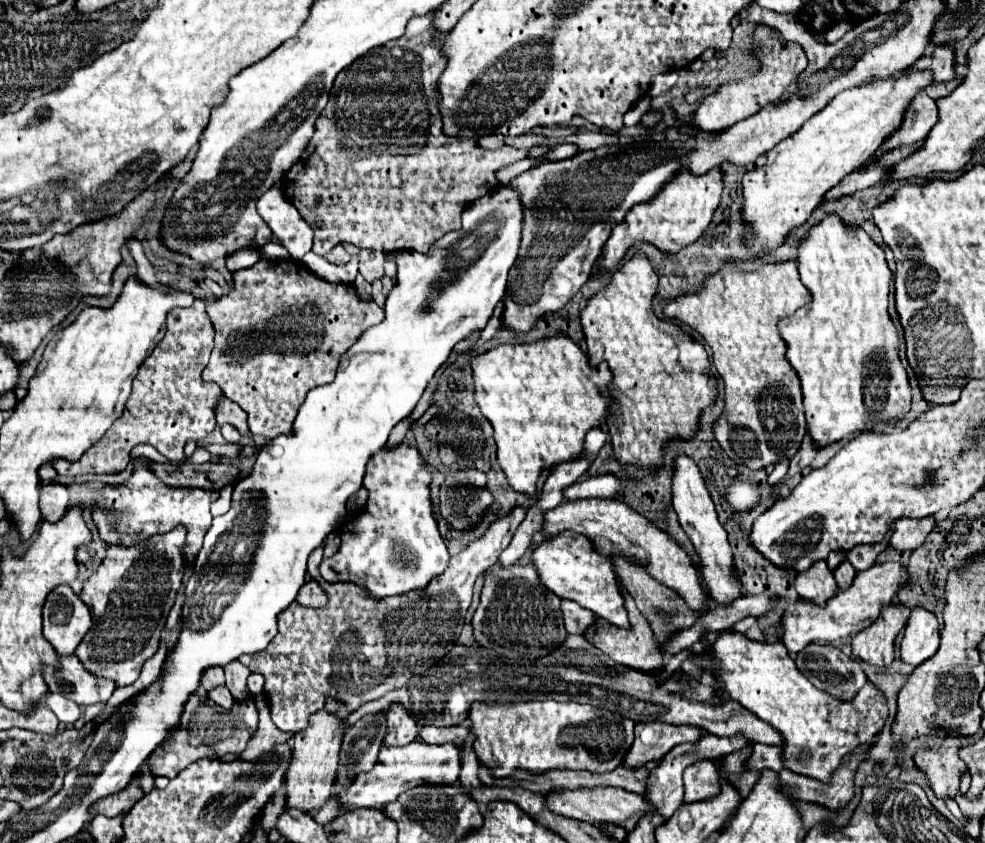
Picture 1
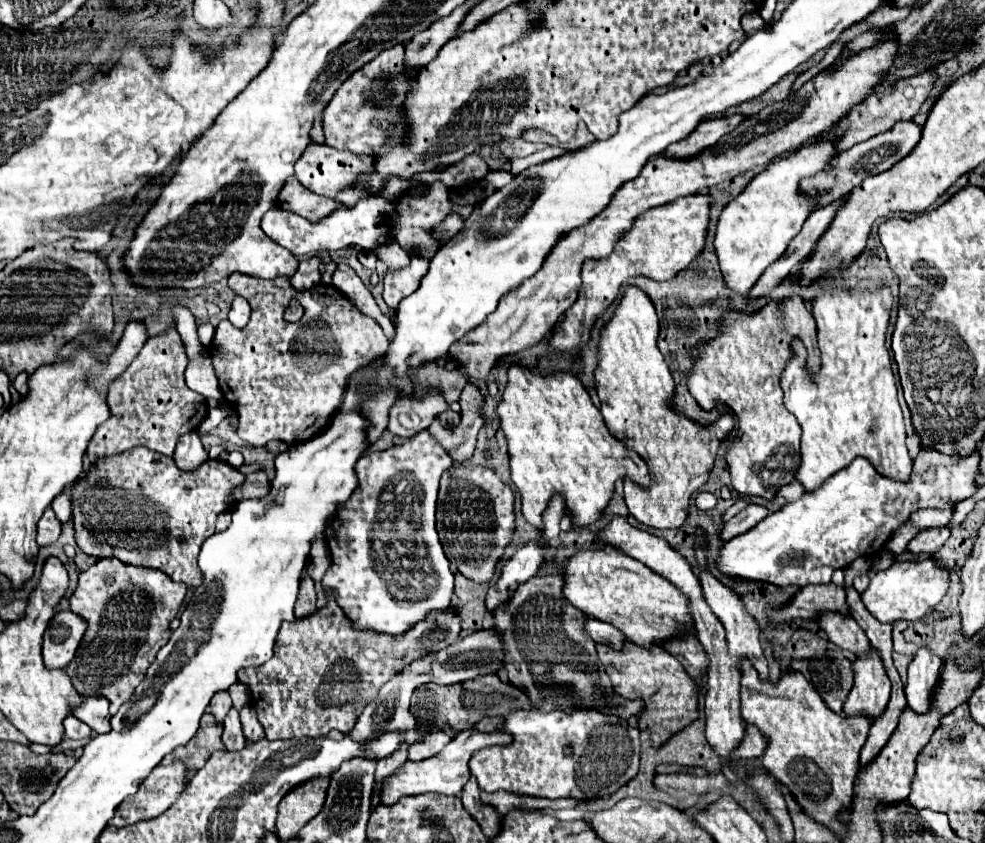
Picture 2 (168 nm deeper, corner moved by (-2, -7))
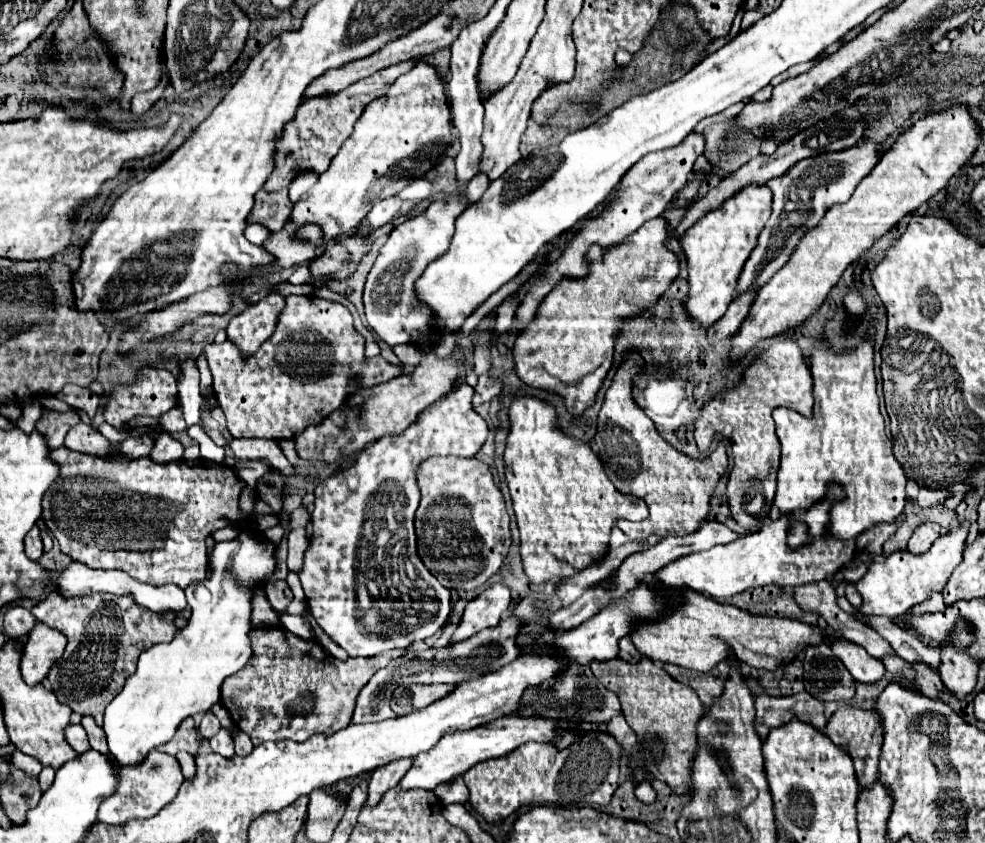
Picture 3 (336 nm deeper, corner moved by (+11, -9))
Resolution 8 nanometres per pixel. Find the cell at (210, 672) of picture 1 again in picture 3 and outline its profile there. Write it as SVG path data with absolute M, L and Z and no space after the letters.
M207 710L205 714L203 714L203 718L201 718L201 724L199 724L199 732L201 732L201 736L203 738L211 738L211 736L215 736L217 734L217 730L219 730L219 718L211 712L211 710Z

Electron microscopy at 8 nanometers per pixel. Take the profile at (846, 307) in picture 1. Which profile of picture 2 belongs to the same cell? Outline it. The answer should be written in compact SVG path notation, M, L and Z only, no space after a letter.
M884 286L878 294L872 294L872 292L858 292L858 290L850 290L850 292L834 292L834 294L826 294L822 298L818 298L816 302L812 302L812 314L814 314L814 320L818 324L818 340L820 340L820 352L822 352L822 370L814 376L806 374L804 372L804 358L806 358L806 350L802 348L802 342L800 340L794 340L792 344L792 350L794 350L794 358L790 360L790 364L786 366L784 374L782 374L782 390L784 390L784 406L796 416L798 424L802 426L802 438L800 438L800 468L796 472L796 480L804 486L804 492L814 492L816 488L822 486L822 482L832 476L834 472L838 472L840 468L846 468L856 456L862 456L866 458L878 474L886 476L886 478L892 478L892 480L900 480L900 482L906 482L910 478L910 472L912 472L912 460L908 456L908 448L906 448L906 428L904 428L904 418L902 418L902 410L900 410L900 404L898 404L898 390L896 390L896 380L894 380L894 374L892 374L892 362L890 362L890 354L888 354L888 348L886 348L886 330L888 330L888 320L890 320L890 308L892 308L892 296L890 296L890 288Z

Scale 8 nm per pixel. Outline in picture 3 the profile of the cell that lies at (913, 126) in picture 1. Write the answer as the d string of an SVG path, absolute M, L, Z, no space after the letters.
M863 140L857 146L841 152L805 158L797 162L797 166L791 166L783 176L769 180L767 186L773 190L773 214L761 230L759 244L749 256L749 262L745 262L745 270L739 276L739 286L735 294L741 294L751 286L761 288L763 284L767 284L767 280L789 260L799 238L821 220L825 208L847 202L855 192L857 184L875 168L881 154L883 152L879 144Z

